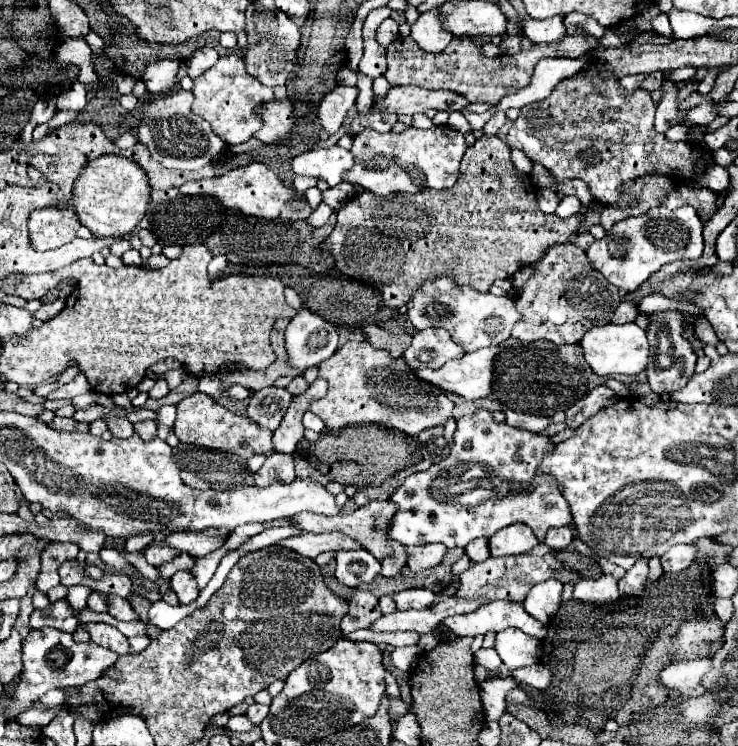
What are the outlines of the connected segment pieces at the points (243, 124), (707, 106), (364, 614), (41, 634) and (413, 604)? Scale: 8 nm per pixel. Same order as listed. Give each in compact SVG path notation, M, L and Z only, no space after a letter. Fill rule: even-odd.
M236 54L222 56L212 68L208 68L202 76L194 80L194 104L192 112L202 116L206 122L210 122L214 134L218 134L226 144L242 144L254 136L262 128L262 114L256 112L260 104L266 104L274 100L272 88L258 82L254 76L246 72L244 60Z
M710 102L698 104L686 112L686 124L688 126L706 126L714 118L716 118L716 108Z
M354 592L348 604L350 604L350 612L342 618L340 624L342 634L350 634L354 630L366 628L376 618L382 616L382 612L378 610L378 598L372 596L370 592Z
M40 628L40 630L30 630L28 638L24 640L24 648L22 648L22 662L24 662L24 674L20 676L20 684L14 692L12 698L16 698L20 704L16 706L16 710L8 716L10 720L16 718L20 712L20 708L32 700L36 700L38 696L46 694L52 688L80 688L86 682L92 682L96 678L100 678L100 674L112 666L118 660L118 654L114 654L114 650L106 650L102 646L96 646L94 642L74 642L72 634L60 632L56 628ZM54 648L62 648L64 652L70 654L70 660L64 668L52 668L46 660L48 652L52 652Z
M414 588L414 590L404 590L394 594L394 602L398 610L408 610L408 608L428 608L432 604L434 594L430 590L422 590L422 588Z

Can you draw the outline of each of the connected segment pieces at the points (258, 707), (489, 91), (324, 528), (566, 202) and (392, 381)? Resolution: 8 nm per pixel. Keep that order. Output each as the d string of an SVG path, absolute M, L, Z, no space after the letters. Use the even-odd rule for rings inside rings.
M252 704L252 706L248 708L246 716L248 716L254 724L260 724L260 722L268 716L268 706L264 706L264 704Z
M624 24L620 26L608 28L602 38L574 34L574 36L566 36L562 42L542 43L538 44L538 46L534 46L534 42L528 36L522 36L522 50L530 50L530 52L518 52L514 56L500 54L496 58L486 58L482 54L480 46L476 46L472 42L472 38L468 38L468 36L454 36L452 42L448 44L448 48L444 52L440 52L440 54L430 54L421 48L420 50L410 50L410 36L398 37L392 44L386 46L388 70L386 70L384 76L386 76L386 80L392 86L416 84L416 86L434 88L434 90L444 88L444 90L452 90L456 94L462 94L468 102L486 102L486 104L496 106L506 94L518 92L520 88L530 84L532 66L540 58L551 56L574 59L585 54L588 48L596 48L596 46L604 46L606 48L627 46L630 33ZM512 84L518 84L518 86L512 86Z
M374 500L374 502L368 502L366 506L358 508L356 512L352 514L336 514L336 516L322 516L322 514L312 514L312 512L304 512L304 514L298 514L292 518L292 522L308 532L328 532L328 530L340 530L348 536L352 536L354 540L362 542L366 546L366 550L370 554L374 554L376 560L380 560L382 564L382 576L394 576L408 560L408 552L406 552L406 546L402 546L400 542L394 542L390 538L386 538L386 530L390 528L390 518L394 518L394 502L390 500Z
M564 196L564 198L560 200L560 206L558 206L556 214L558 214L560 218L568 218L568 216L572 216L572 214L582 212L582 208L584 208L584 204L580 202L580 198L576 198L576 196Z
M368 340L346 342L332 358L318 366L318 378L328 382L328 394L310 402L310 412L318 414L326 430L342 430L350 424L380 424L394 426L410 436L444 426L452 420L454 402L444 390L414 378L414 372L402 358L392 358L388 350L374 348Z

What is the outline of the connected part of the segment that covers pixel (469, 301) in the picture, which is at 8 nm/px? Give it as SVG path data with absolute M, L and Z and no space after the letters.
M442 276L436 280L428 280L416 292L414 300L408 304L408 318L414 328L424 330L430 326L440 326L450 332L454 342L458 342L466 352L474 352L480 348L502 344L510 338L512 328L518 324L518 310L514 300L508 296L494 296L486 292L478 292L470 286L458 286L450 276Z

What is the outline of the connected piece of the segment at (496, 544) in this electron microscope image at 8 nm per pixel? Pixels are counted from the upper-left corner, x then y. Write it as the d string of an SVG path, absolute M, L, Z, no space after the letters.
M516 522L514 526L506 526L498 530L490 538L490 554L492 556L518 556L524 552L530 552L538 544L538 538L534 538L534 532L528 526L522 526L522 522Z

